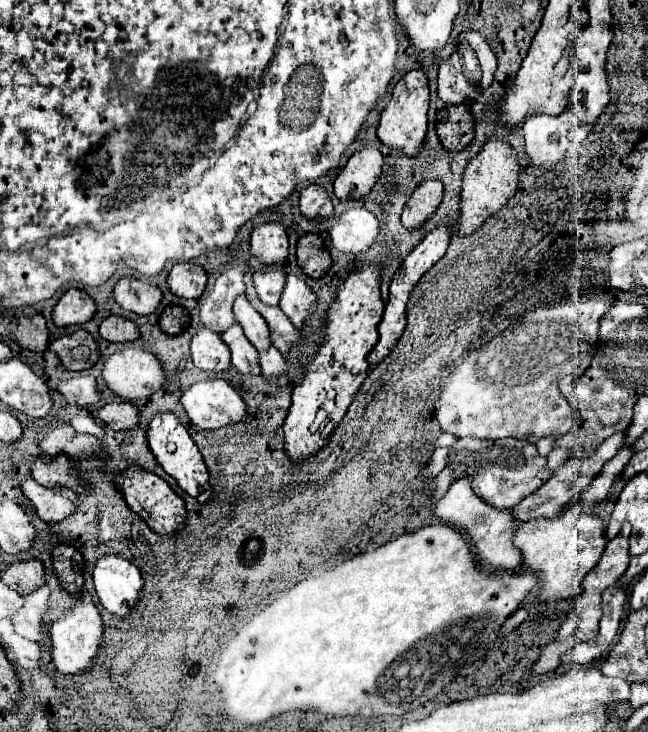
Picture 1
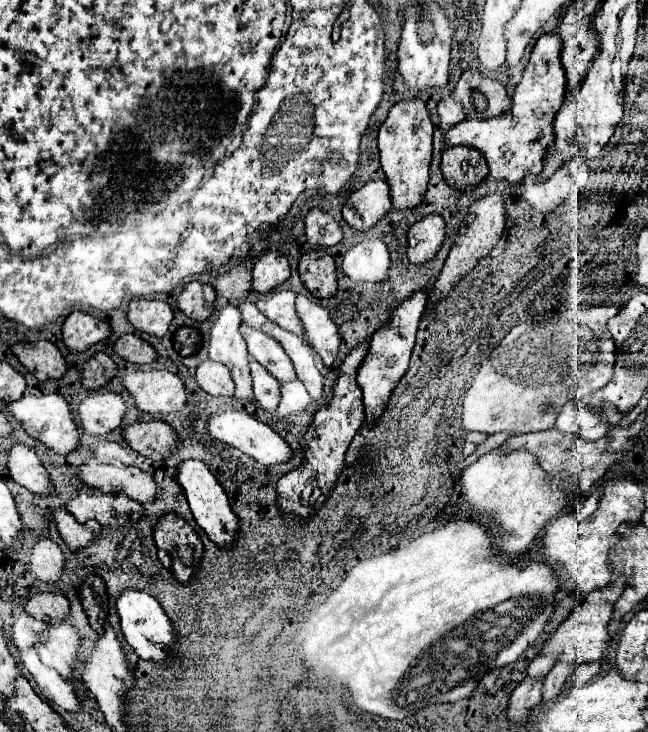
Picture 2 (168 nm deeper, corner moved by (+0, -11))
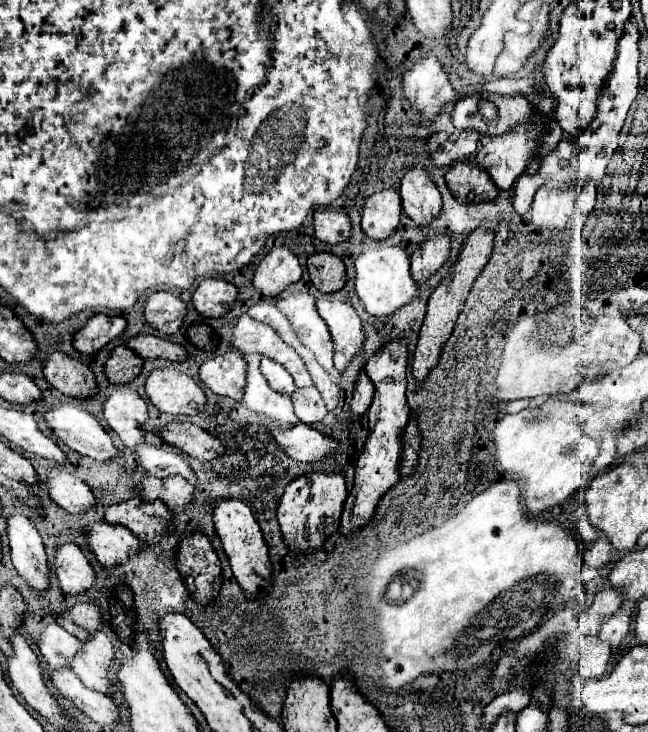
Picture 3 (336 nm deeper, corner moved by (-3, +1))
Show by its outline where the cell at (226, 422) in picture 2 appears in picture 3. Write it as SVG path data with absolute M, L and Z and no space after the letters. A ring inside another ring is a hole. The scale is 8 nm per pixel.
M295 424L291 428L275 428L267 426L269 434L273 440L281 446L281 450L299 462L315 462L331 456L337 448L337 442L331 438L319 434L317 430L305 426L305 424Z

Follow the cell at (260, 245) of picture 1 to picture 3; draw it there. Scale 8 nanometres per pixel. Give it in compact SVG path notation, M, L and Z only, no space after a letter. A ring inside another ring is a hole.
M273 248L257 266L253 286L265 296L277 296L297 280L301 280L301 266L297 256L287 248Z

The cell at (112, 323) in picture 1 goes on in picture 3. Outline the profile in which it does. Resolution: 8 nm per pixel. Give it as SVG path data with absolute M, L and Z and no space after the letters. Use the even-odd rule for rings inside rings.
M139 334L127 340L127 348L139 354L141 358L165 358L165 360L185 360L187 352L181 344L173 344L165 338L151 336L151 334Z

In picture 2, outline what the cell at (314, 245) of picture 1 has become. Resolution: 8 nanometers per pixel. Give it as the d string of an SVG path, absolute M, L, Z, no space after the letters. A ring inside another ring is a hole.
M324 250L306 252L300 258L298 272L304 286L316 298L330 298L336 294L336 266L334 258L328 252Z

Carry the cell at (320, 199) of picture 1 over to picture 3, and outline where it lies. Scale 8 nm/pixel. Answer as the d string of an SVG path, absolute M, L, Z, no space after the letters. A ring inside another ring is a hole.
M315 210L313 226L315 226L315 236L329 244L343 242L351 234L351 222L347 214L335 210Z

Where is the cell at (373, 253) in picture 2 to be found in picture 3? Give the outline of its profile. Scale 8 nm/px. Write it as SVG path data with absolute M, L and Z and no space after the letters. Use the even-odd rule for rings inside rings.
M389 242L375 244L373 248L363 250L355 260L355 290L363 306L373 316L389 316L415 296L415 282L409 270L409 256L401 246Z

